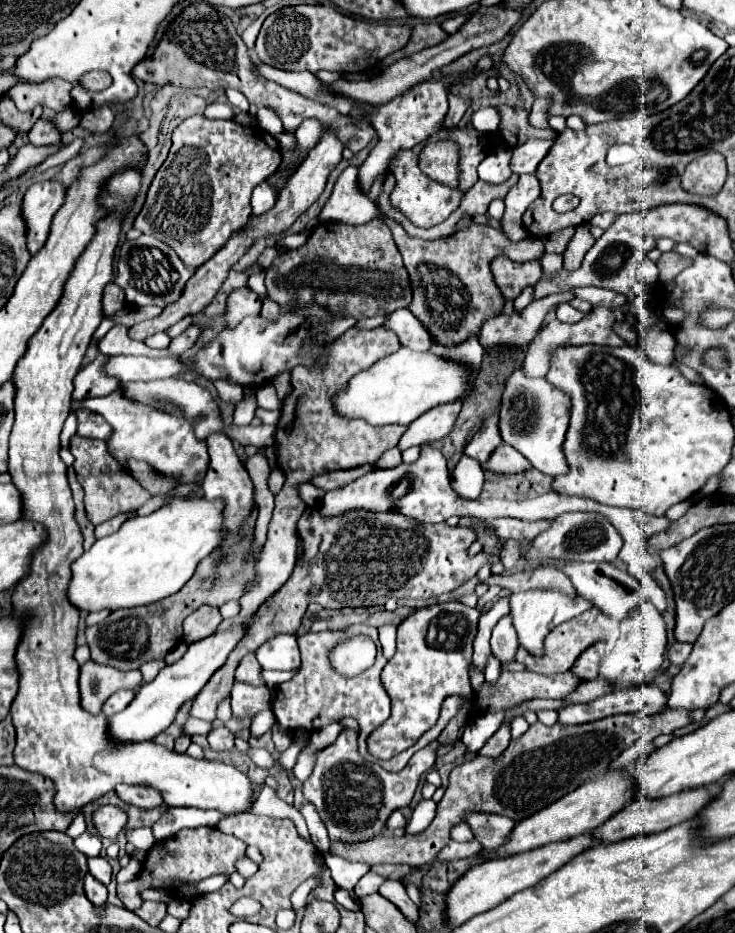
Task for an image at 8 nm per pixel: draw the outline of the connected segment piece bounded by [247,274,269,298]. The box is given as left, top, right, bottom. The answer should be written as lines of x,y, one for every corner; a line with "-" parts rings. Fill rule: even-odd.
257,274
257,276
251,276
249,278
249,284
247,284
257,296
261,296
261,298
269,298
267,296
267,288
265,288
265,284
263,284
263,274

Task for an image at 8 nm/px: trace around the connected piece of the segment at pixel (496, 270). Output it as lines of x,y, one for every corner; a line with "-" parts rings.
501,254
493,258
489,266
505,300
515,300
527,286
535,286
541,278
539,260
513,262
509,256

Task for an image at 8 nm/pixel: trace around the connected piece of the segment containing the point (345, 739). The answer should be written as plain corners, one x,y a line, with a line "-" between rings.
345,728
331,746
317,754
313,774
303,784
303,794
311,804
315,804
329,830
329,838
341,838
345,842
373,838
381,832
393,810
411,804
421,774
435,764
435,750
437,742
415,752
401,772
387,772
359,756
357,734
353,728

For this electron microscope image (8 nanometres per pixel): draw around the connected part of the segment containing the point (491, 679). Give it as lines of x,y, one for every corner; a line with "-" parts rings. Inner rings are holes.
491,654
485,667
484,677
489,685
495,685
501,675
501,665
499,661

